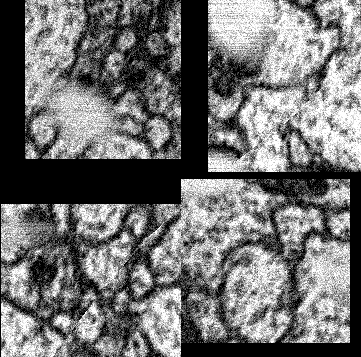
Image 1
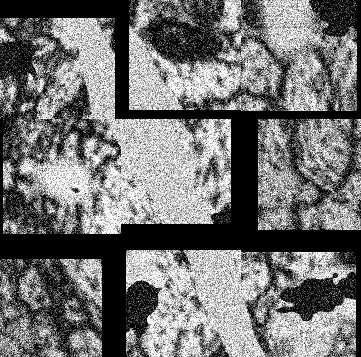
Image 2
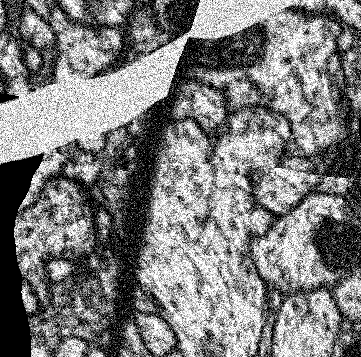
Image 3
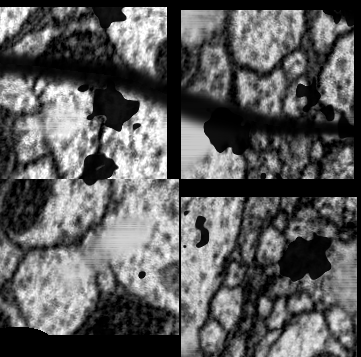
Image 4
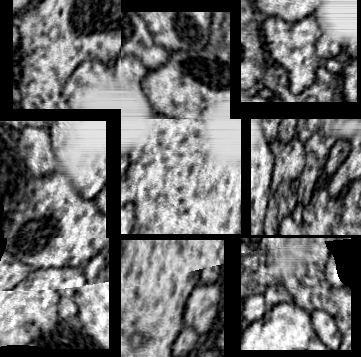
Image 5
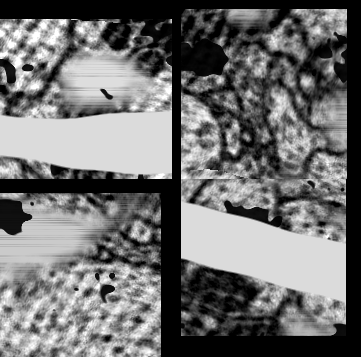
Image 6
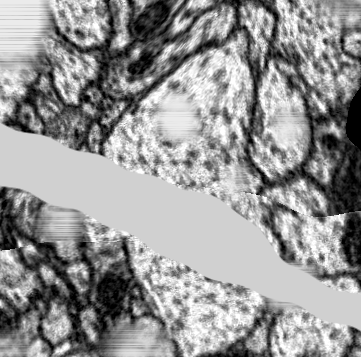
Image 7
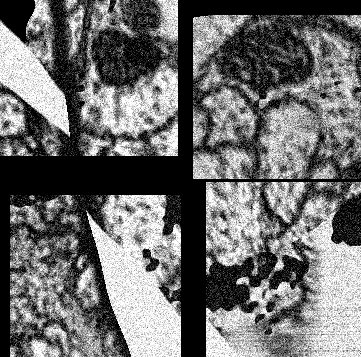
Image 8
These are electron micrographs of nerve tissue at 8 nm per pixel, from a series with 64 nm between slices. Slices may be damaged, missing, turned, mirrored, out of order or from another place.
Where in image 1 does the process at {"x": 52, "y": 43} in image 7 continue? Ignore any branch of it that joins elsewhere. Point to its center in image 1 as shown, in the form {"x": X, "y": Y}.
{"x": 107, "y": 265}

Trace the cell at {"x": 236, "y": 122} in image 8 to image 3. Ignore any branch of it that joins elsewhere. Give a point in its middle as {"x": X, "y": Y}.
{"x": 189, "y": 98}

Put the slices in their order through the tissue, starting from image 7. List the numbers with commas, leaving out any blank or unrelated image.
7, 1, 6, 3, 4, 5, 2, 8

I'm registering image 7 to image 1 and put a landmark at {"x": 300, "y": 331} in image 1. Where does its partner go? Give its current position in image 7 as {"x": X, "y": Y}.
{"x": 243, "y": 163}

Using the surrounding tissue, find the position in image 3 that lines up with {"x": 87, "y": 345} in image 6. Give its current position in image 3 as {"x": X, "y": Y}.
{"x": 211, "y": 249}

